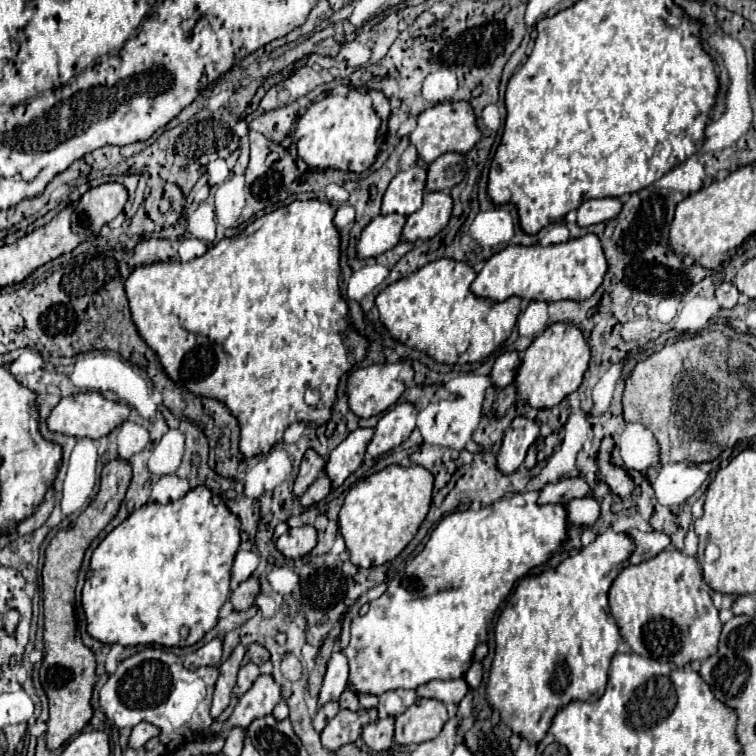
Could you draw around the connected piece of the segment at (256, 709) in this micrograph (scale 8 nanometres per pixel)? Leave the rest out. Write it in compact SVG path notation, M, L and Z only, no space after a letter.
M260 674L252 684L252 688L238 700L232 716L224 724L214 722L206 732L220 736L222 730L230 730L234 726L240 726L246 730L254 718L270 714L280 700L282 700L280 686L274 682L274 678L268 674Z

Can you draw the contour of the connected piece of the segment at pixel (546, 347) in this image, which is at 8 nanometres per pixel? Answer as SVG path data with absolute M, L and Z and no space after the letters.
M550 324L522 354L522 364L516 374L516 386L520 398L532 408L552 408L560 404L568 394L578 390L592 358L592 346L584 332L576 324Z

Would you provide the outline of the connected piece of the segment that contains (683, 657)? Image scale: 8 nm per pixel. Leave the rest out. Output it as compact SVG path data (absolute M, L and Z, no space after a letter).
M664 550L644 564L626 566L612 582L608 598L612 616L632 652L684 666L692 660L706 660L718 650L722 622L709 593L696 558L680 550Z

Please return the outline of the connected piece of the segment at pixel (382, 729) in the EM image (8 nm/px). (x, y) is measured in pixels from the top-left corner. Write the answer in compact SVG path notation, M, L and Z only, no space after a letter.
M394 716L368 724L362 732L362 740L368 744L368 748L372 748L376 752L390 750L392 742L394 742Z

